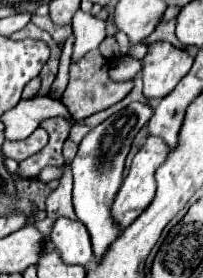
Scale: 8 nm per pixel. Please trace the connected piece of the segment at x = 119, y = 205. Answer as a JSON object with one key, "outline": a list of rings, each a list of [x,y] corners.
{"outline":[[[149,137],[135,155],[131,169],[123,179],[123,185],[111,205],[111,217],[115,219],[115,223],[119,223],[121,231],[127,225],[131,225],[153,201],[155,195],[153,175],[155,169],[167,159],[167,153],[169,147],[159,137]]]}

